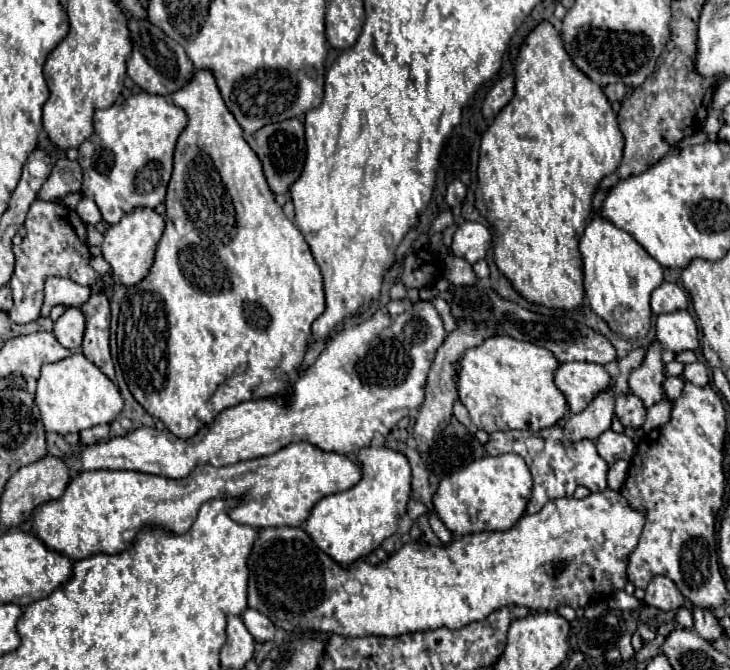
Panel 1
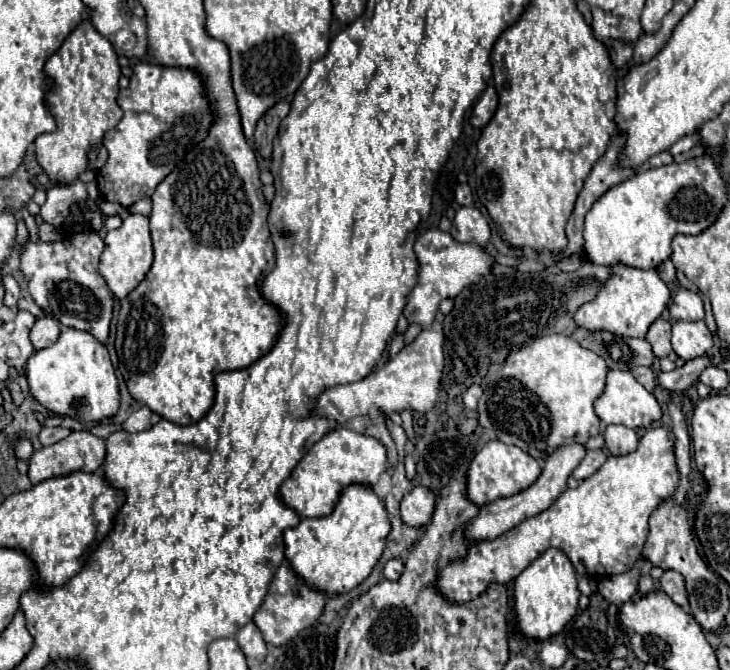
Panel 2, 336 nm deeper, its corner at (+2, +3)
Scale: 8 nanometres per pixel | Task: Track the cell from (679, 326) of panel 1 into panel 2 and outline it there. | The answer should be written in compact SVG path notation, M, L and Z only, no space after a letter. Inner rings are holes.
M674 321L672 347L674 353L686 361L702 357L712 347L712 333L704 321Z

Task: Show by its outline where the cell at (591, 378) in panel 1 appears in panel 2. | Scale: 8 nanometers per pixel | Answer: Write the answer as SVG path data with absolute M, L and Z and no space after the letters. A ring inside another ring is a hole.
M610 369L610 371L608 371L604 393L594 401L594 411L596 411L598 419L600 419L604 425L620 423L620 425L626 425L626 427L632 427L632 429L650 427L654 421L658 421L658 419L662 417L660 405L658 405L658 401L654 399L654 395L648 393L648 391L632 377L630 371L618 371L618 369Z

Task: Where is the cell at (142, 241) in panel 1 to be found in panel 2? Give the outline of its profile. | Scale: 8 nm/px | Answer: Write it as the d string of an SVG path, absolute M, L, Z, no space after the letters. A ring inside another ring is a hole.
M126 215L122 225L114 231L108 231L104 237L104 253L100 257L100 273L106 279L110 291L118 297L124 299L138 283L146 277L152 265L152 241L150 241L150 231L148 231L148 217L144 215Z

